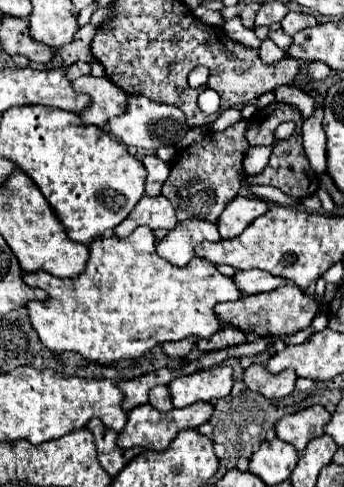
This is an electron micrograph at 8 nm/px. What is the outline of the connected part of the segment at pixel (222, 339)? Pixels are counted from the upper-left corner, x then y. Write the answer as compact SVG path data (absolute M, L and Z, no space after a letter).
M223 325L215 335L207 337L207 339L199 339L197 347L207 353L207 351L215 351L215 349L225 349L225 347L233 347L233 345L241 345L245 343L247 337L243 331L239 329L231 329L231 325Z

